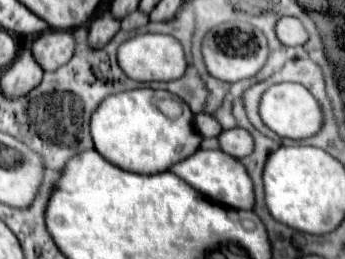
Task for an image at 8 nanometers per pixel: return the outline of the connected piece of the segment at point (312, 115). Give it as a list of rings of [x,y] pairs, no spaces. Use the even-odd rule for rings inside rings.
[[[277,83],[271,85],[259,103],[259,115],[261,121],[275,131],[279,137],[289,137],[289,139],[305,139],[311,137],[319,131],[323,115],[317,99],[299,83]]]

